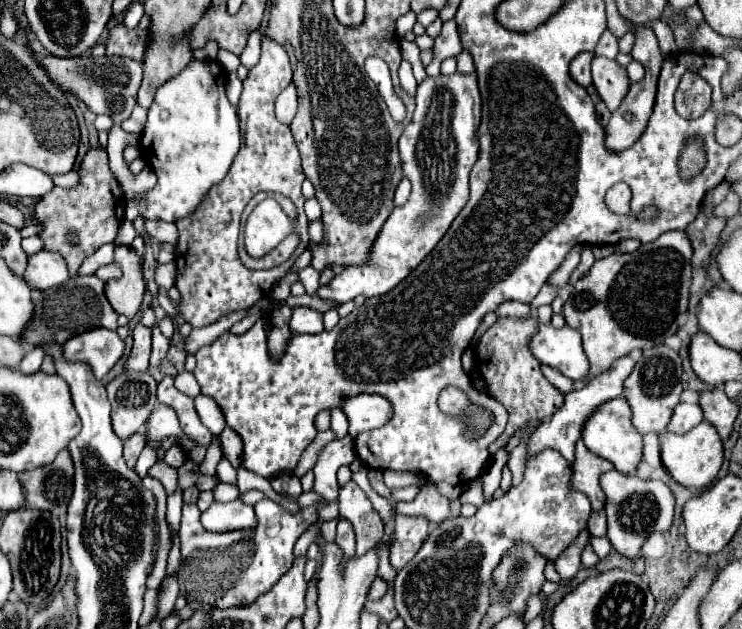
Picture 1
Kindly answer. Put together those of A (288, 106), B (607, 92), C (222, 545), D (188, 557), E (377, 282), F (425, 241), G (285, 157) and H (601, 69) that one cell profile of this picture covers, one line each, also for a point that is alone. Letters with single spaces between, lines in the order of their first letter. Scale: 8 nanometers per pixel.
A
B H
C D
E F
G

